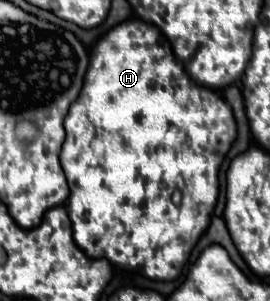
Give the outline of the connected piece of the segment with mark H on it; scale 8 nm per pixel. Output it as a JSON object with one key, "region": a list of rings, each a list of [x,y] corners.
{"region":[[[129,18],[121,24],[117,24],[115,28],[111,28],[93,48],[91,62],[89,62],[85,82],[83,82],[83,90],[81,90],[79,98],[71,104],[69,114],[64,119],[64,128],[67,138],[63,142],[59,159],[67,182],[69,182],[69,190],[71,190],[67,208],[69,208],[69,218],[73,224],[73,240],[77,242],[77,246],[89,258],[107,258],[111,264],[117,264],[117,266],[145,268],[147,276],[153,280],[179,278],[193,246],[197,244],[197,240],[205,232],[205,228],[209,226],[211,212],[215,216],[223,216],[226,201],[217,199],[217,194],[219,194],[217,172],[219,172],[219,166],[221,166],[225,154],[231,148],[231,140],[235,140],[235,136],[237,136],[237,126],[235,126],[231,106],[217,92],[213,92],[207,86],[201,86],[189,78],[189,74],[183,70],[183,66],[177,62],[177,58],[171,50],[171,44],[167,42],[167,38],[161,38],[161,32],[155,26],[143,22],[141,18]]]}

